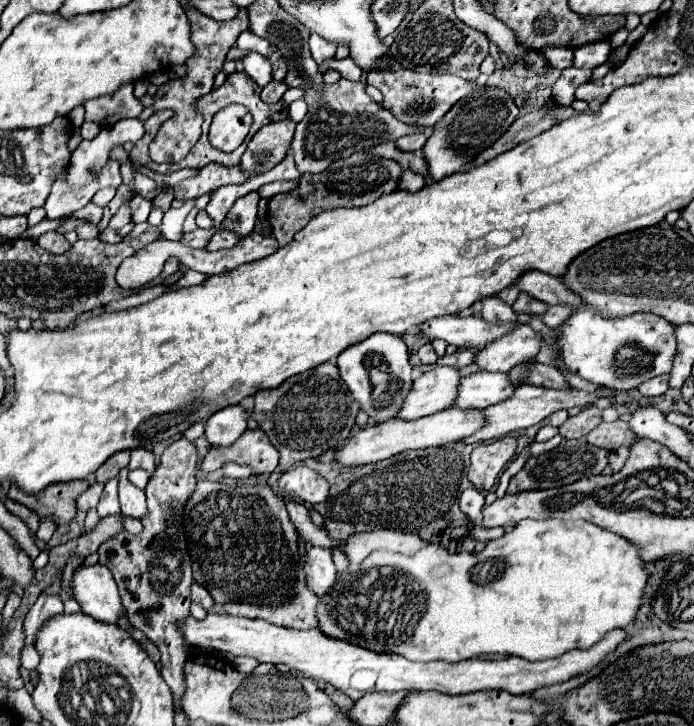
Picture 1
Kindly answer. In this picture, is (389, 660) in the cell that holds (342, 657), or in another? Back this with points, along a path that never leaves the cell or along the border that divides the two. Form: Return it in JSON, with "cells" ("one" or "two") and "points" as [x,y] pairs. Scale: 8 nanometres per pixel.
{"cells":"one","points":[[350,656]]}

